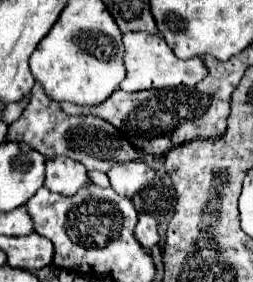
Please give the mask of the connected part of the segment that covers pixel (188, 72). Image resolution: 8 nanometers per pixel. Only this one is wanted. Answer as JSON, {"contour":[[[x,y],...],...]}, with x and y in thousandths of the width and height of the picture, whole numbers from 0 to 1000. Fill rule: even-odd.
{"contour":[[[498,113],[490,121],[490,227],[498,227],[498,284],[474,298],[498,326],[545,326],[585,312],[688,312],[688,305],[767,305],[814,270],[814,227],[798,206],[751,206],[751,213],[704,213],[680,184],[656,142],[640,142],[632,121],[593,113]]]}

